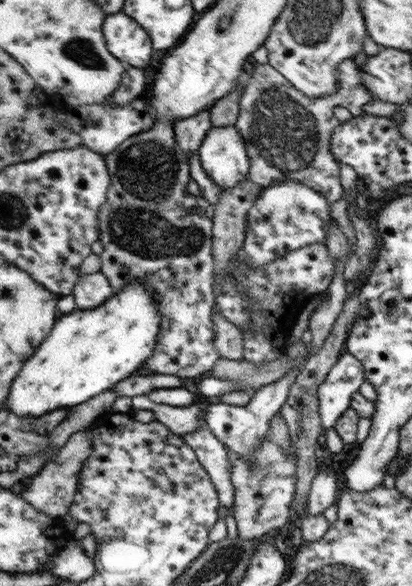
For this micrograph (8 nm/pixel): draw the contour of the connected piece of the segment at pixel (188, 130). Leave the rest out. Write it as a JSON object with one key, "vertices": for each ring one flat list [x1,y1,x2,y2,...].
{"vertices":[[211,109,198,111,198,115,192,118,182,119,174,125,177,146,190,159,199,153,200,146,211,128]]}

